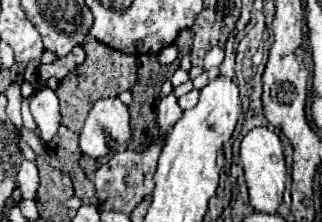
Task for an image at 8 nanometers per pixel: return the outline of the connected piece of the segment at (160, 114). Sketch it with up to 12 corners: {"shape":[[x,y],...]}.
{"shape":[[175,93],[163,97],[157,107],[161,135],[181,119]]}

